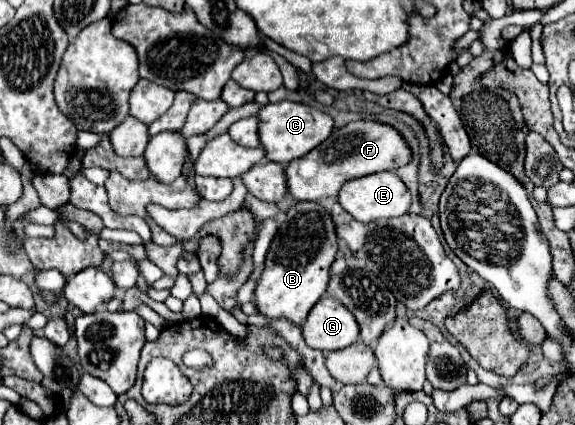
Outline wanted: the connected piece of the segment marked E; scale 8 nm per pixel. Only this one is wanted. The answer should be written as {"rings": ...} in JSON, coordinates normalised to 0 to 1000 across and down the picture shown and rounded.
{"rings":[[[663,402],[652,412],[635,412],[624,421],[610,421],[597,431],[590,449],[590,482],[621,520],[642,525],[649,515],[677,515],[677,511],[697,511],[711,496],[715,482],[715,454],[708,449],[704,431],[694,421],[683,402]]]}

